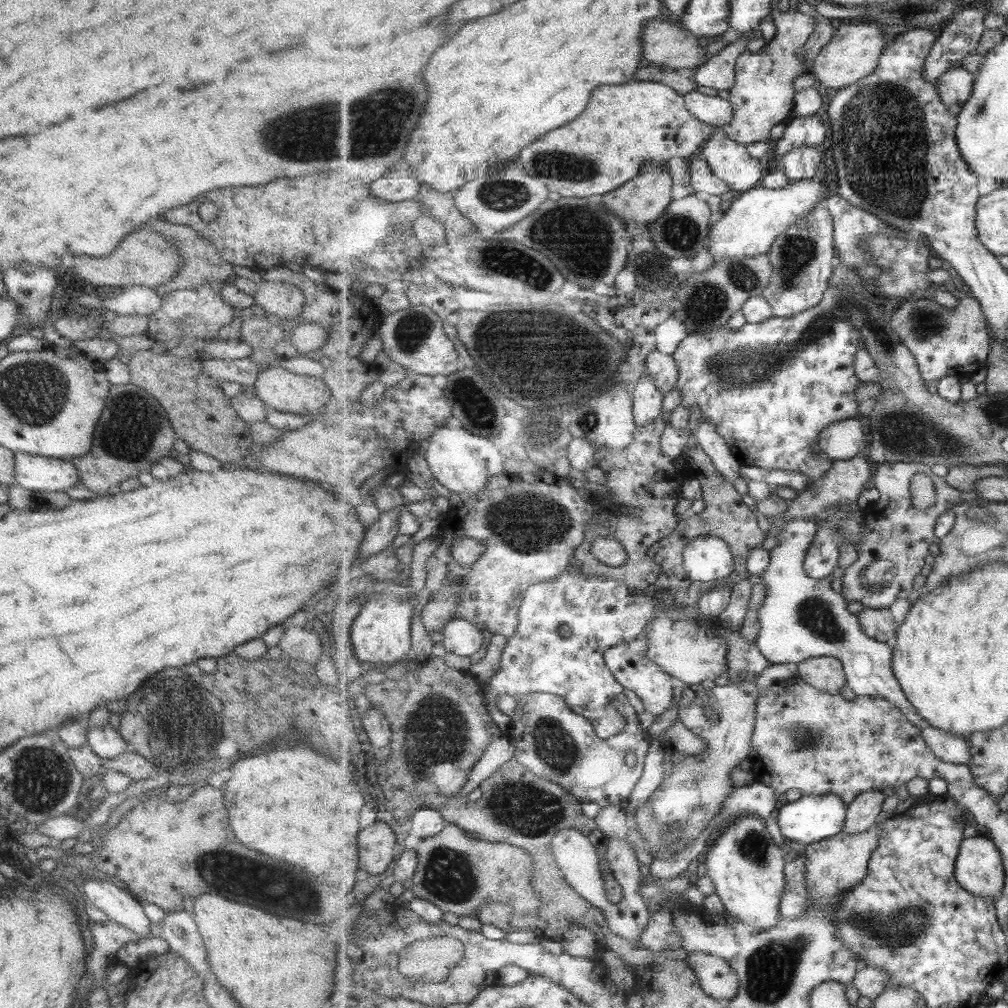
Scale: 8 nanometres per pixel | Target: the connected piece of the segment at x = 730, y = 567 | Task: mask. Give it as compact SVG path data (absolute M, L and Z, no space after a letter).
M703 535L699 540L693 539L684 552L685 569L693 580L711 583L712 581L727 578L735 570L735 557L731 547L721 538Z

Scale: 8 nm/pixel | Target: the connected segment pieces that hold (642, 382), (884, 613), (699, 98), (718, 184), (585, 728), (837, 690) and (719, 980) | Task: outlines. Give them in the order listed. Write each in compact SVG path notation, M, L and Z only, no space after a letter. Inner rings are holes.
M645 373L639 378L631 396L636 426L650 425L665 414L664 396L659 391L659 387L657 387L651 374Z
M865 607L858 614L858 618L863 627L863 631L867 635L875 637L875 640L883 641L891 644L894 642L898 634L900 624L895 622L893 614L889 608L876 610L874 608Z
M695 90L684 95L684 99L690 111L704 123L722 127L731 124L735 117L735 110L729 98L725 100L718 95L705 95Z
M703 156L689 161L689 180L691 186L701 196L721 196L725 192L733 191L729 184L722 178L714 176L709 162Z
M532 693L526 699L523 717L507 734L517 748L514 758L537 776L560 784L581 800L581 804L596 802L602 807L625 804L643 776L643 762L652 743L649 731L641 728L637 712L627 699L621 695L615 697L614 702L615 708L625 716L627 726L607 740L599 737L592 720L575 712L562 696ZM633 750L638 758L635 768L625 762L627 752Z
M819 657L799 663L798 677L807 684L833 695L841 695L841 688L847 686L844 664L835 657Z
M705 952L689 953L686 962L694 968L707 995L728 1003L738 996L741 981L726 960Z

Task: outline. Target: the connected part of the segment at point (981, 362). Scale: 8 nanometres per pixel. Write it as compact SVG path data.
M967 288L956 292L959 305L955 307L943 307L934 299L909 298L902 302L901 306L892 314L891 326L894 332L901 338L902 344L911 350L917 360L920 372L927 384L937 383L941 378L957 376L971 379L979 370L987 368L992 350L992 334L987 328L987 320L982 312L981 305Z

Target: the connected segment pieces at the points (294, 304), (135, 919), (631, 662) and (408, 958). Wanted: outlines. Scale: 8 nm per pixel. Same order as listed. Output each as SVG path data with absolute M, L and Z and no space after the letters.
M261 280L256 288L252 296L253 302L258 304L267 315L287 319L303 310L304 294L301 289L289 283Z
M87 880L80 882L87 903L93 904L105 916L135 932L137 935L150 936L150 920L145 916L141 903L133 899L133 895L109 881Z
M644 634L639 639L629 640L609 648L606 652L606 663L619 683L638 695L644 704L644 710L658 718L673 706L675 678L647 656L649 650L649 638Z
M457 938L418 940L400 953L399 972L411 983L445 982L464 959L466 948Z

